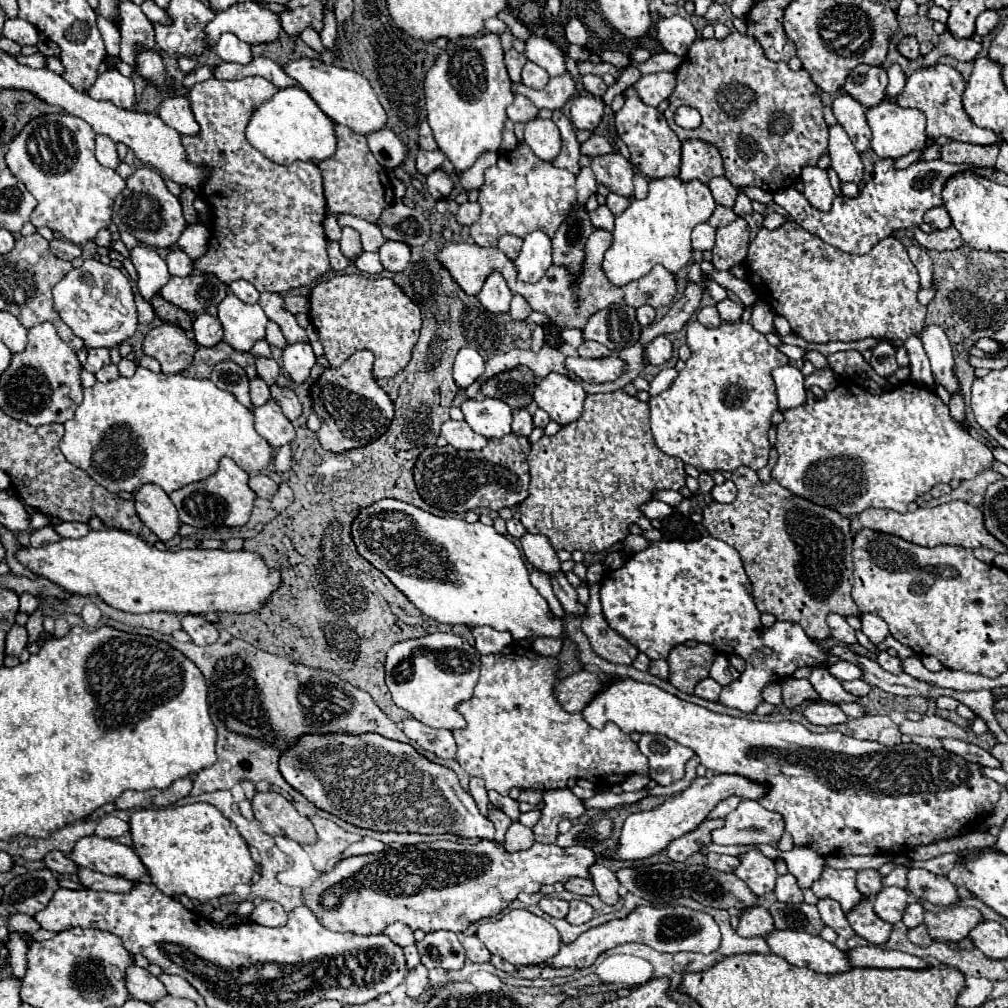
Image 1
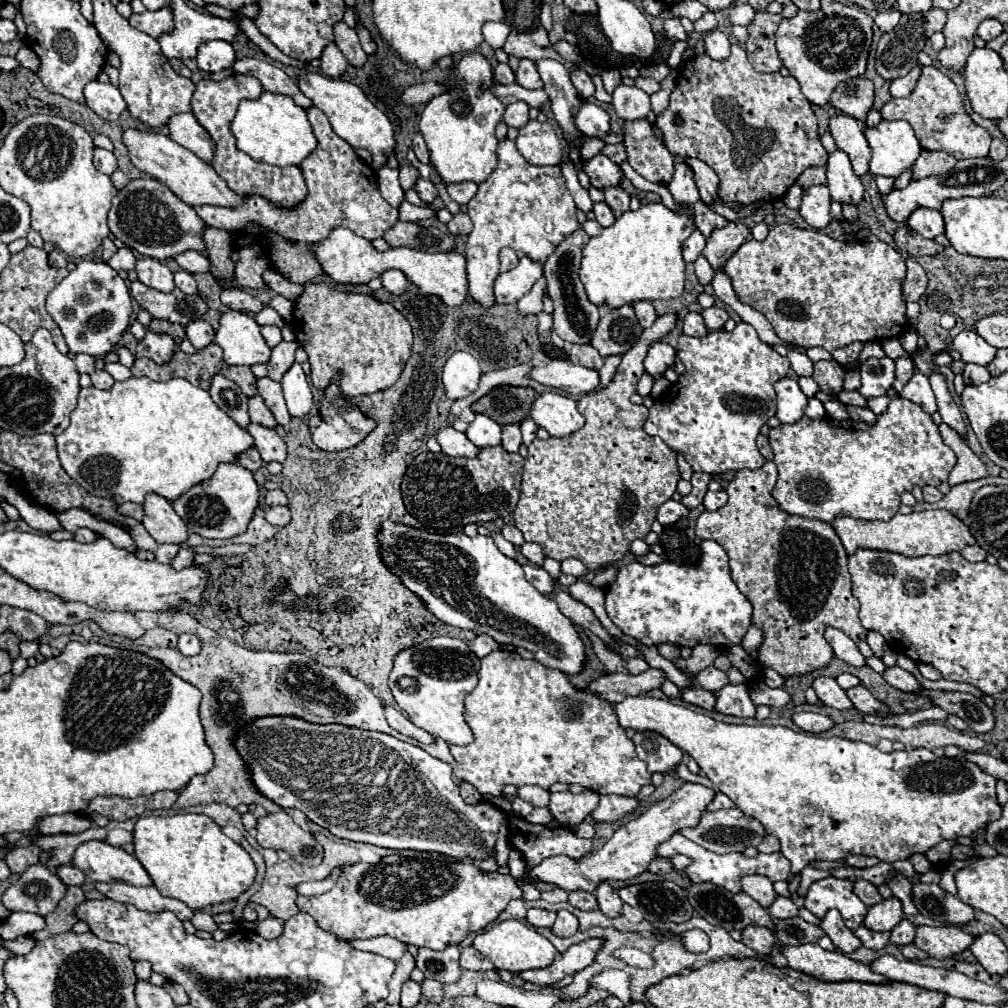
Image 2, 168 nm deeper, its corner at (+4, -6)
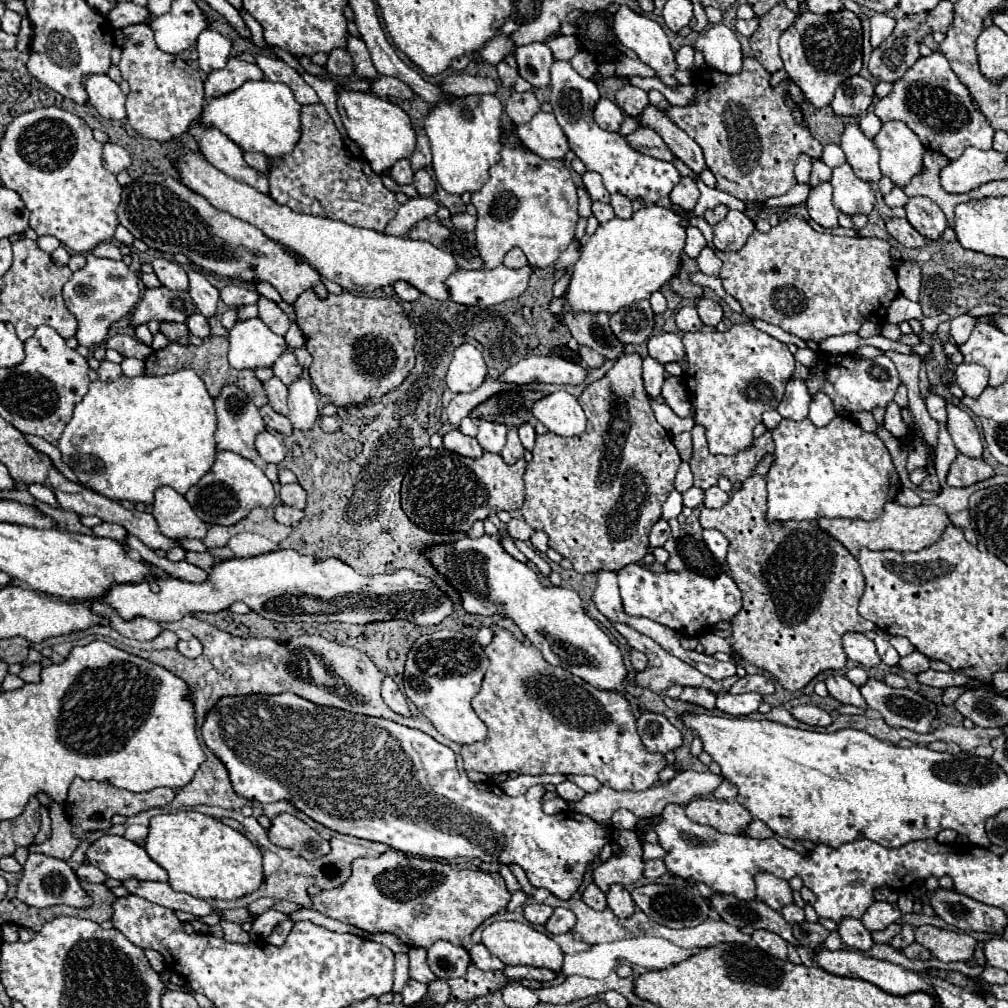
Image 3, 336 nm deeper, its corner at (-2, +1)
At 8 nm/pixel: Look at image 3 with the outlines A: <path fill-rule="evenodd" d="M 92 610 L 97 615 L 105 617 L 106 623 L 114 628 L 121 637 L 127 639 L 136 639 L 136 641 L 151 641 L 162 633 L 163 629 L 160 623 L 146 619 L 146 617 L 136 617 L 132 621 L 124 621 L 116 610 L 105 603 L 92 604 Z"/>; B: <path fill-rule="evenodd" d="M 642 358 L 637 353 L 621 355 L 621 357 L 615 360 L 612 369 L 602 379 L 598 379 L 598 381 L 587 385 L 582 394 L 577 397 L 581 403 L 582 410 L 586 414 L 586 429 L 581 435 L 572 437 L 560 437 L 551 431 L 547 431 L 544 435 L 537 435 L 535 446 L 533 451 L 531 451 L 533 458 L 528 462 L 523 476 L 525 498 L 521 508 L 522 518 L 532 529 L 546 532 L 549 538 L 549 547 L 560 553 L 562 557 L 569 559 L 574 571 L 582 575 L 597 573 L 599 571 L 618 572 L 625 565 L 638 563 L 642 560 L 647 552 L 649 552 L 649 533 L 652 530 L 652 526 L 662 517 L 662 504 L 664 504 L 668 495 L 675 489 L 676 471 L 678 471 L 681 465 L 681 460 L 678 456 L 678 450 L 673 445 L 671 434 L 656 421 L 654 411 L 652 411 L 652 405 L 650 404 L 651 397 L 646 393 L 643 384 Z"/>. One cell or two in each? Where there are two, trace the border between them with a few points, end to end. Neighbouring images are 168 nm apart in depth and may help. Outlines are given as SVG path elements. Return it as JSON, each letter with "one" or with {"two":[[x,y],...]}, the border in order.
{"A":"one","B":"one"}

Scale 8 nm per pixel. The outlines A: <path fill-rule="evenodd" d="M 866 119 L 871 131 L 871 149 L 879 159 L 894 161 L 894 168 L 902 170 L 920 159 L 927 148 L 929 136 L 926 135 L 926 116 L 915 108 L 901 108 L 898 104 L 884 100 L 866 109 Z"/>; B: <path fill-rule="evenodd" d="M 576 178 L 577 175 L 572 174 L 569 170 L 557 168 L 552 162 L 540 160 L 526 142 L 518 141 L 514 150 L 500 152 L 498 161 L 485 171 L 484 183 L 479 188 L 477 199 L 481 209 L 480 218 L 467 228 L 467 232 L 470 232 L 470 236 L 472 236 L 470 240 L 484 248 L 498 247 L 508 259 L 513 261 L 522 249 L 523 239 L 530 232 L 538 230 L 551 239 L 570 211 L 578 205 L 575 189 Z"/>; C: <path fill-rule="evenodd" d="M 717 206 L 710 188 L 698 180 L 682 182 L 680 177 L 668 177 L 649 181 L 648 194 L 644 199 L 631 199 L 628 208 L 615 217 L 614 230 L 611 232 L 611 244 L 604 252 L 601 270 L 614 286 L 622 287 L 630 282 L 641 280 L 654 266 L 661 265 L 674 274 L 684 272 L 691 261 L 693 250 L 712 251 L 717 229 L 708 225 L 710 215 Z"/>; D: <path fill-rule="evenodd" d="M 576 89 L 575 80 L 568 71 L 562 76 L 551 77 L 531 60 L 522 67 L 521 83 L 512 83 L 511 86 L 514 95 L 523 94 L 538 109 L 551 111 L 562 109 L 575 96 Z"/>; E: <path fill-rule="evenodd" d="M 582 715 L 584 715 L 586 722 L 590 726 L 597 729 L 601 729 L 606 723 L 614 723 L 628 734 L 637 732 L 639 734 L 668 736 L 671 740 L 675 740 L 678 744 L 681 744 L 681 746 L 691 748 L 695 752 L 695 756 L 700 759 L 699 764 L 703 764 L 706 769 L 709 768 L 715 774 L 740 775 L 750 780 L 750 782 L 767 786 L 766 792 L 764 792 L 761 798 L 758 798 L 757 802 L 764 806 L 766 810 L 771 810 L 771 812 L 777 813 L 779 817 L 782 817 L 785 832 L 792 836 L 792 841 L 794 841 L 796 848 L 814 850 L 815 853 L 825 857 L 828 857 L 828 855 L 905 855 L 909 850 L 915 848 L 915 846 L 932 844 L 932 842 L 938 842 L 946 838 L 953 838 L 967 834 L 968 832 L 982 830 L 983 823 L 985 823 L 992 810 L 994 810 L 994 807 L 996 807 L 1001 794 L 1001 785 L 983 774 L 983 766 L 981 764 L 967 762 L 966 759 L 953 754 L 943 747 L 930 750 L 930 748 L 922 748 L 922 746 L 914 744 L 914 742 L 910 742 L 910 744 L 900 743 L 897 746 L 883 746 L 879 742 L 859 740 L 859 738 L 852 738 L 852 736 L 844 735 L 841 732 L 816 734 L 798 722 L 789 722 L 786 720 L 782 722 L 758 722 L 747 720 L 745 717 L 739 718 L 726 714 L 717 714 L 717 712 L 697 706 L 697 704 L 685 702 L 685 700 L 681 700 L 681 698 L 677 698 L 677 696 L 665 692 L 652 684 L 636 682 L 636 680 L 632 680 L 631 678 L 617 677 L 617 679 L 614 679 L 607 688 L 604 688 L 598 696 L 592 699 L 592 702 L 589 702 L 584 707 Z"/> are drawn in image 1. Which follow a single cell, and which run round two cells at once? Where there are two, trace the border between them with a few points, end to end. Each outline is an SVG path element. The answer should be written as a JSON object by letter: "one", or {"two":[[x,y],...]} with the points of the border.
{"A":{"two":[[921,151],[909,151],[895,161]]},"B":{"two":[[523,238],[506,233],[497,241],[497,246]]},"C":{"two":[[706,222],[698,223],[690,232],[690,244],[693,249]]},"D":{"two":[[550,76],[540,89],[520,83]]},"E":"one"}

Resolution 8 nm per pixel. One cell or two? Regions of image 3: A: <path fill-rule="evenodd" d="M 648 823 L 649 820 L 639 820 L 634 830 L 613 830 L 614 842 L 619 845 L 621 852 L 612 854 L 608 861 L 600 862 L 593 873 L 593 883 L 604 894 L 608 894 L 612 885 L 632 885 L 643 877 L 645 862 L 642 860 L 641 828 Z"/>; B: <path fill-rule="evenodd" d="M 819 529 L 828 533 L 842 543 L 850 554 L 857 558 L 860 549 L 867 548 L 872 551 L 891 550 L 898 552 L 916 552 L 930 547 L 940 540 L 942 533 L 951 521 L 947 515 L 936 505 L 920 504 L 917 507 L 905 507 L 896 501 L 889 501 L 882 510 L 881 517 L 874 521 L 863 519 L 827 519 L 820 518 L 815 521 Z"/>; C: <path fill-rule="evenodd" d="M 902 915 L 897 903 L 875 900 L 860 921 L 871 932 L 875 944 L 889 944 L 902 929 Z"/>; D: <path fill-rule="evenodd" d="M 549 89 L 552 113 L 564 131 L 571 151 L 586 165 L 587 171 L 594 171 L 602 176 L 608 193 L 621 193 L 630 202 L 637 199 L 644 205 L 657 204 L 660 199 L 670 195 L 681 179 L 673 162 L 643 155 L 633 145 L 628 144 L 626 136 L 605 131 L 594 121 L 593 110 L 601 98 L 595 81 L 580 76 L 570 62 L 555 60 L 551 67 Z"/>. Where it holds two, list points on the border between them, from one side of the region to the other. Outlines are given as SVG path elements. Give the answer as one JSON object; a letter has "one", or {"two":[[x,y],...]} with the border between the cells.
{"A":"one","B":"one","C":{"two":[[900,922],[891,922],[884,928],[871,932]]},"D":"one"}

